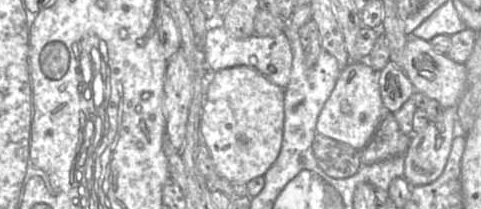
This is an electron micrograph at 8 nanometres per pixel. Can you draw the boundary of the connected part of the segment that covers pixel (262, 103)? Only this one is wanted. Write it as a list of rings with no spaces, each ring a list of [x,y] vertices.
[[[235,66],[209,73],[205,101],[201,108],[200,134],[209,149],[217,174],[231,184],[246,184],[263,176],[279,155],[283,129],[284,89],[248,66]]]

